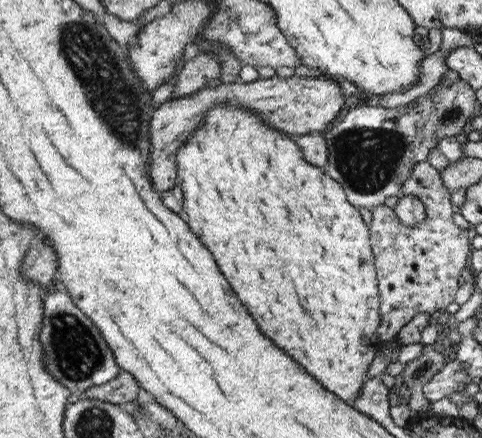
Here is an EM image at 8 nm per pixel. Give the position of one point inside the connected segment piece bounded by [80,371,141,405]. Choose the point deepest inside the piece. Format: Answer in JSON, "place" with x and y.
{"place":[124,388]}

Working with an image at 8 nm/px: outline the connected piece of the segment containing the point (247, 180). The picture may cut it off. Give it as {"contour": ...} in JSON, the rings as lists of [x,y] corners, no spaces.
{"contour":[[[232,101],[214,105],[206,111],[204,121],[182,143],[176,153],[177,176],[183,195],[183,213],[190,231],[212,252],[220,272],[226,276],[228,284],[236,292],[236,296],[244,302],[248,312],[256,318],[260,330],[274,340],[284,352],[288,352],[300,366],[304,366],[324,388],[348,404],[354,404],[362,385],[369,380],[368,368],[373,358],[384,347],[378,340],[376,331],[380,325],[380,300],[378,289],[377,268],[375,258],[368,242],[368,226],[357,208],[348,202],[341,184],[327,176],[324,169],[308,163],[302,155],[302,149],[296,144],[296,138],[278,131],[266,123],[260,113],[244,109]]]}

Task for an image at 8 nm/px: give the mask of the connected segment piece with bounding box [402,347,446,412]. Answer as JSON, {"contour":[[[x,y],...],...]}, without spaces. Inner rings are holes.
{"contour":[[[434,348],[425,349],[425,351],[412,360],[406,363],[402,371],[402,380],[411,390],[411,398],[408,406],[415,411],[431,410],[431,402],[428,402],[422,394],[424,384],[430,381],[440,369],[444,368],[446,358],[444,354]]]}

